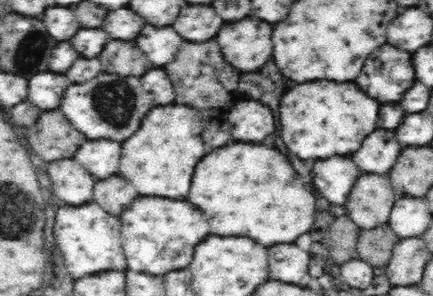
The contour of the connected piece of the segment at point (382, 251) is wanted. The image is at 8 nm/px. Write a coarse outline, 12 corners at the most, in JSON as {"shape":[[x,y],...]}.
{"shape":[[389,223],[358,236],[356,257],[372,267],[388,265],[400,239]]}

